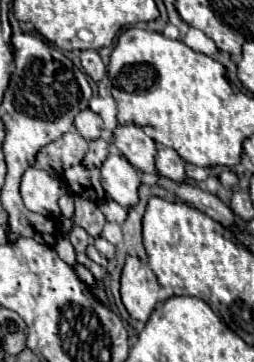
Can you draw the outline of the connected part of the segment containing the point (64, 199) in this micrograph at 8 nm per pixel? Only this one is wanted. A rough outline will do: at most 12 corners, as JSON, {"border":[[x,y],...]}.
{"border":[[63,194],[58,201],[61,215],[72,217],[74,196]]}

